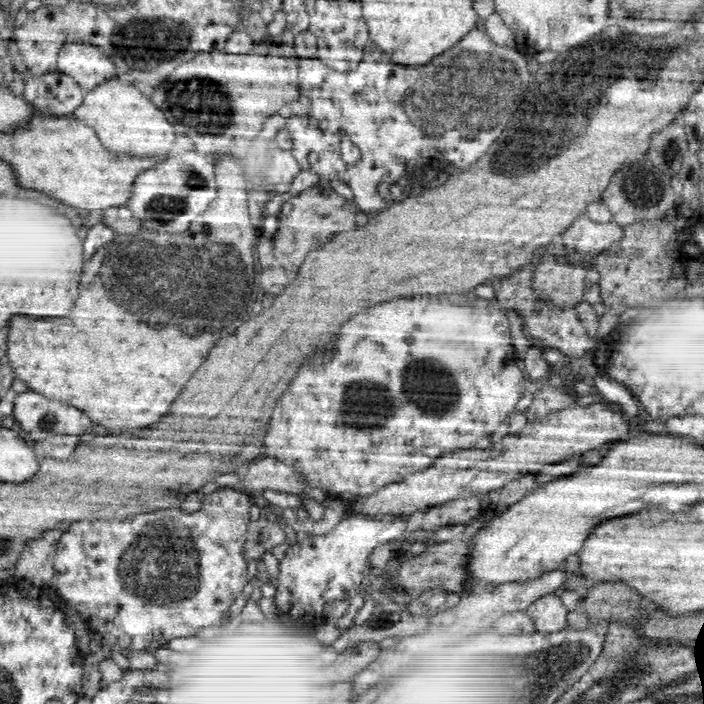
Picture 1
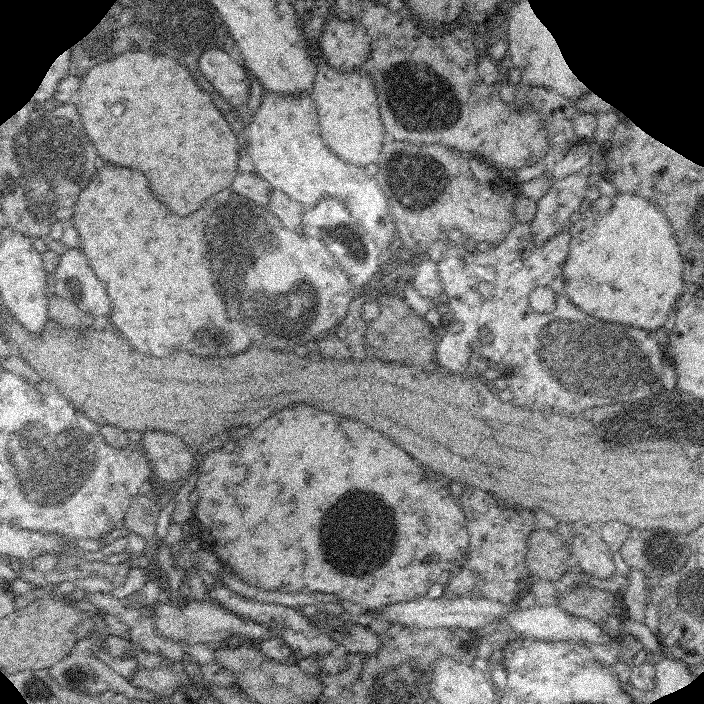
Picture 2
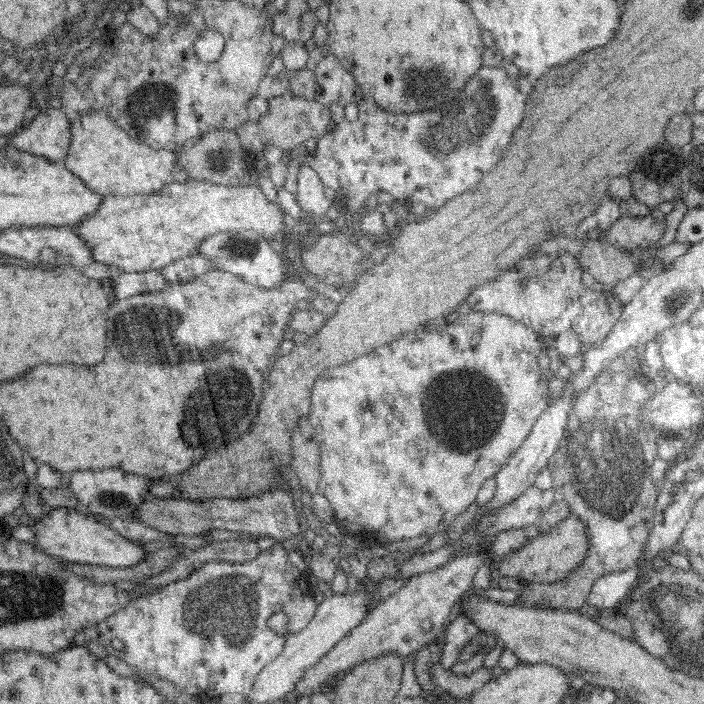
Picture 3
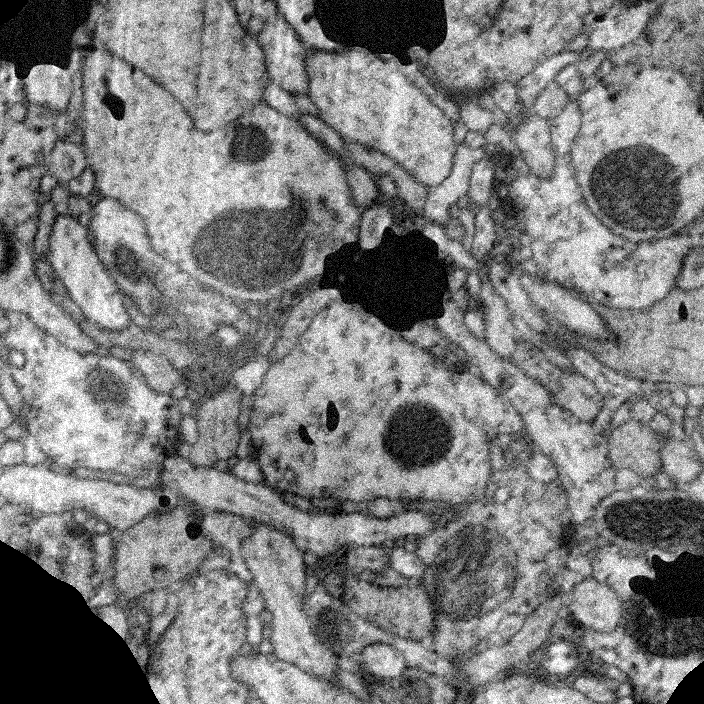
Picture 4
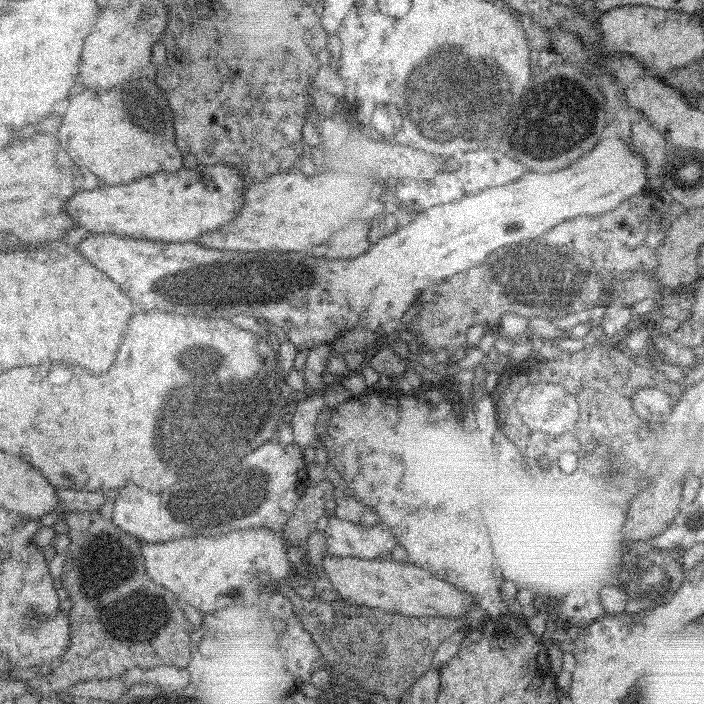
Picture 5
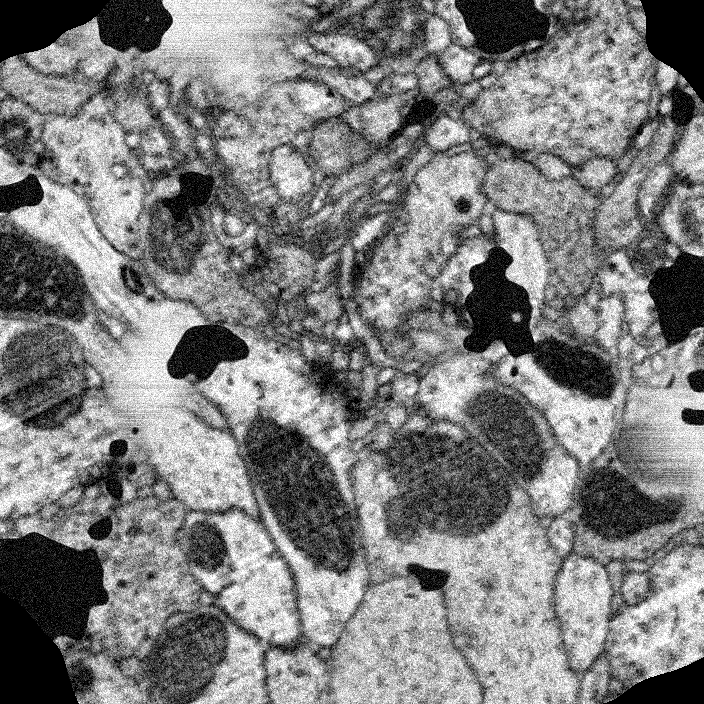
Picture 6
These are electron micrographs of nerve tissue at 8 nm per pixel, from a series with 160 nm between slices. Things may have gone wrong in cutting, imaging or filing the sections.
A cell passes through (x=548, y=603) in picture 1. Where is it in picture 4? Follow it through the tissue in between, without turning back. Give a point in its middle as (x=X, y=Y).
(x=381, y=659)

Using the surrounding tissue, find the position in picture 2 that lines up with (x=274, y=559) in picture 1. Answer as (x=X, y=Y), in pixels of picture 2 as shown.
(x=126, y=538)

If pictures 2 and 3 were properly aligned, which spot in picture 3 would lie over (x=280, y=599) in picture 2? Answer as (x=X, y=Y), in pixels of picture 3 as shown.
(x=468, y=513)

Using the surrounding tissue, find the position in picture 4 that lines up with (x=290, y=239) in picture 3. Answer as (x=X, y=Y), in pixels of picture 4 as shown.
(x=424, y=194)

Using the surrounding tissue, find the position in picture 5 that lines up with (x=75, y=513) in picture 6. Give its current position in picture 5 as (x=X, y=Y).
(x=326, y=67)

